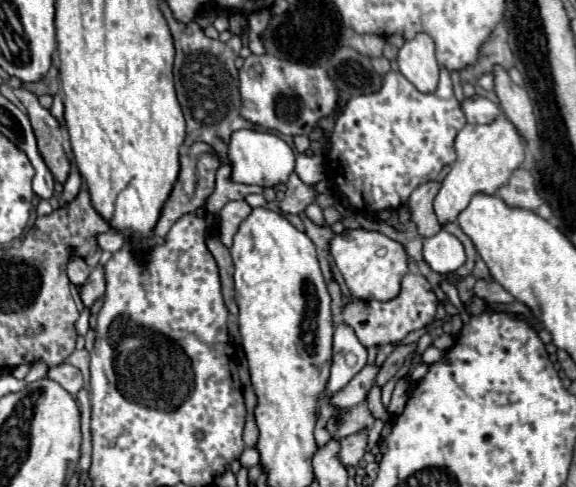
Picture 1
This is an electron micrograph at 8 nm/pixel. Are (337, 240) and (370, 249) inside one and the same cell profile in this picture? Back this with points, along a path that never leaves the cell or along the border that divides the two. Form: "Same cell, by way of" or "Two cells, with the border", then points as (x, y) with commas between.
Same cell, by way of (363, 252)

